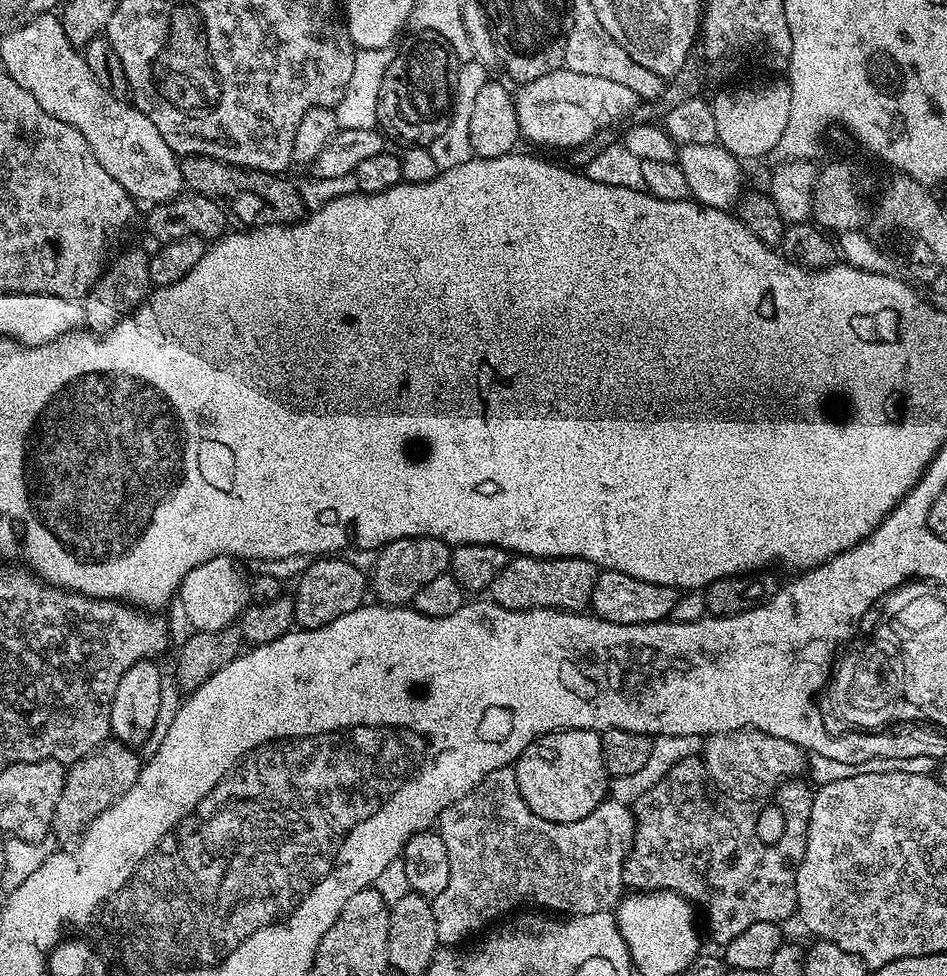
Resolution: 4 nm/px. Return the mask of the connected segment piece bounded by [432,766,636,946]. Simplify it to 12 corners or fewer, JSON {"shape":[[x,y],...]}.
{"shape":[[515,767],[438,821],[456,946],[519,904],[564,916],[622,899],[632,808],[538,818]]}

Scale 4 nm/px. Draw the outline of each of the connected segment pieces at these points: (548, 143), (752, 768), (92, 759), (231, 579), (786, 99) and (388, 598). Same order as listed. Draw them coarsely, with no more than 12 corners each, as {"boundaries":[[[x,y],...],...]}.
{"boundaries":[[[565,67],[520,84],[520,135],[576,148],[638,105],[634,90]],[[754,728],[707,737],[712,781],[771,797],[806,768],[804,749]],[[109,738],[64,773],[52,832],[79,837],[134,786],[135,747]],[[231,556],[194,566],[178,602],[195,631],[235,625],[250,584]],[[776,78],[711,97],[717,141],[767,157],[790,122]],[[404,536],[375,553],[370,592],[389,606],[450,569],[452,548]]]}

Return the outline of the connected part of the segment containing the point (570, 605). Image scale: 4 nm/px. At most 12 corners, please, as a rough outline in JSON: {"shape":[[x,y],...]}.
{"shape":[[516,554],[494,578],[510,610],[591,605],[596,565]]}

